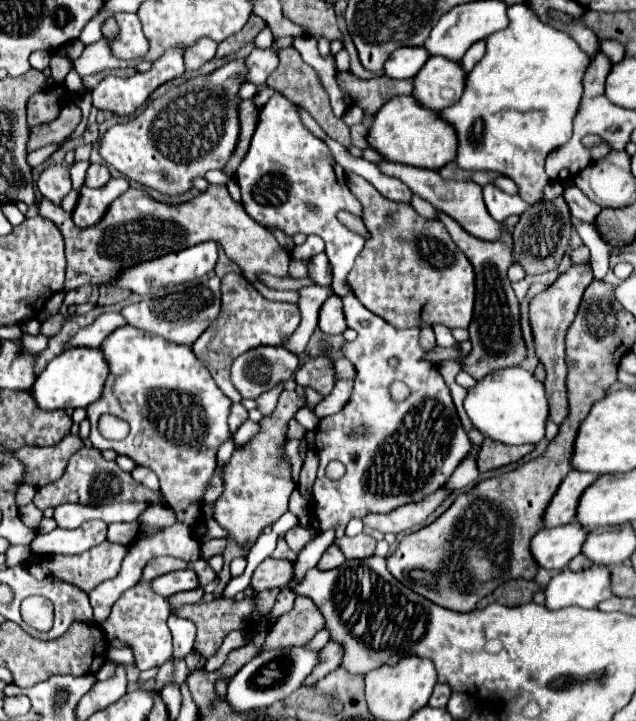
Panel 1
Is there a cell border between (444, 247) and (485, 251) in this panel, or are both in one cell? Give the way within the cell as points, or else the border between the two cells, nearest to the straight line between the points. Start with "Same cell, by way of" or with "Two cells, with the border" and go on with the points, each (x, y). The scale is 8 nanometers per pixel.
Two cells, with the border (437, 219), (445, 225), (445, 228), (450, 232), (451, 238), (463, 251), (463, 254), (467, 256), (475, 271), (476, 296), (474, 316), (468, 329)

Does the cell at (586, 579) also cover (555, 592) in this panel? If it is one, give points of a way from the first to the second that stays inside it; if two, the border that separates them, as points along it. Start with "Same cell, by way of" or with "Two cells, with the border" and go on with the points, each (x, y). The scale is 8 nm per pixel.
Same cell, by way of (570, 591)

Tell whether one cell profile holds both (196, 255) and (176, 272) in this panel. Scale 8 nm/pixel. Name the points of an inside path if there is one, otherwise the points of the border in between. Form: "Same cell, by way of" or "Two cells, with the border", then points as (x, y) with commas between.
Same cell, by way of (189, 268)

